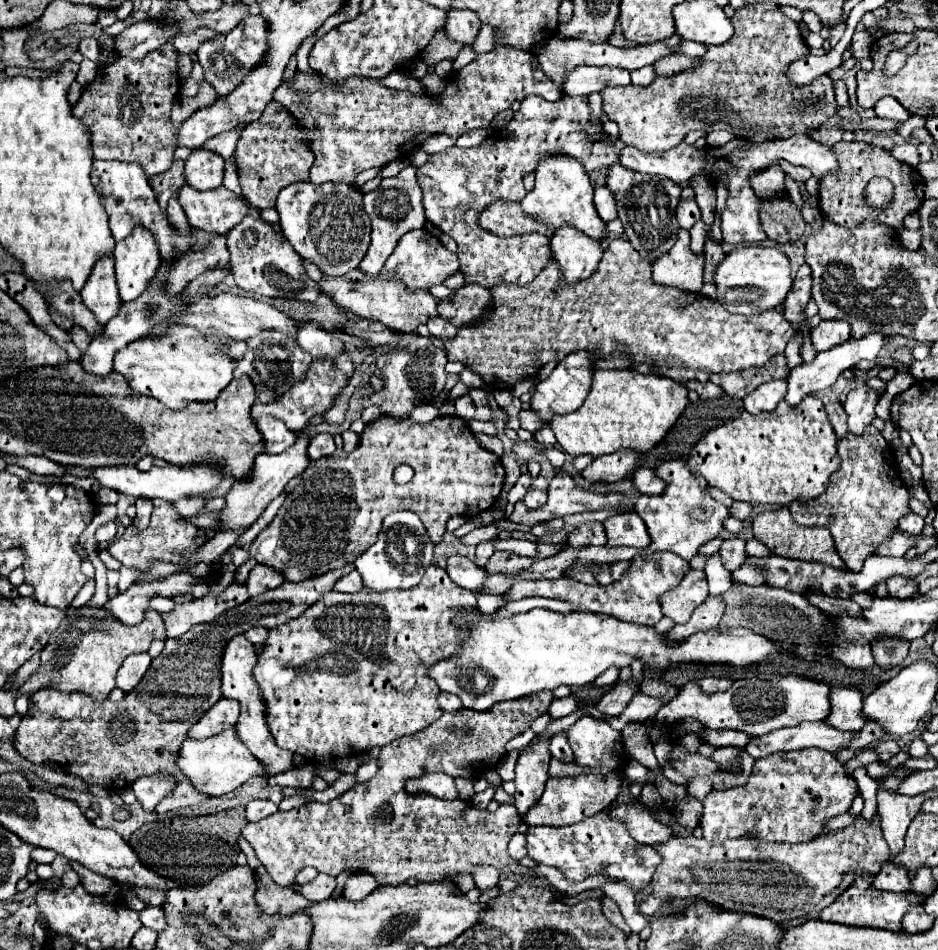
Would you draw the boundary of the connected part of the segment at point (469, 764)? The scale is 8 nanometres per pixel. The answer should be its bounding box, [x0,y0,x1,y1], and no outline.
[242,692,552,894]

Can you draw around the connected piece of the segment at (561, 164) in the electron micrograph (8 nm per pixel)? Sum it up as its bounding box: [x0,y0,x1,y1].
[520,156,608,242]

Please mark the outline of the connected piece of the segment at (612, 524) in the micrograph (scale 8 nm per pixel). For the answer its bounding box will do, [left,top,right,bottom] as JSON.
[604,512,650,548]

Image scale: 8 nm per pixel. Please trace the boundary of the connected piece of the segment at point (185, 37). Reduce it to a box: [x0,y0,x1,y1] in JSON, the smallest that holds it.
[172,28,218,54]

